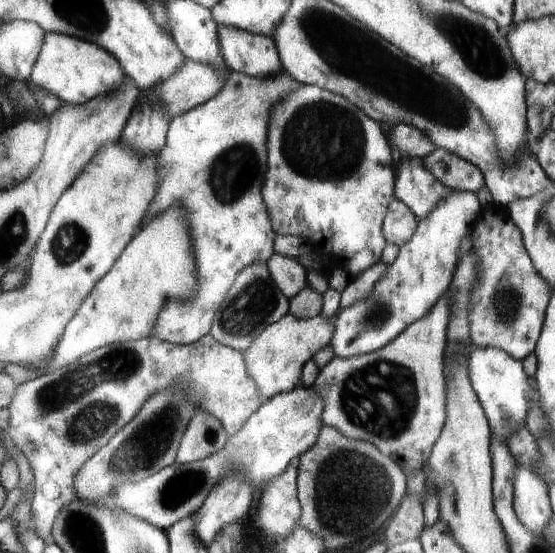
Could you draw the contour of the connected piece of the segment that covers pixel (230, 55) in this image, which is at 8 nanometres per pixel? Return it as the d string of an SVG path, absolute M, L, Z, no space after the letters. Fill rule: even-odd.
M217 23L217 43L224 57L224 65L231 72L259 78L273 78L284 74L280 53L271 36Z

